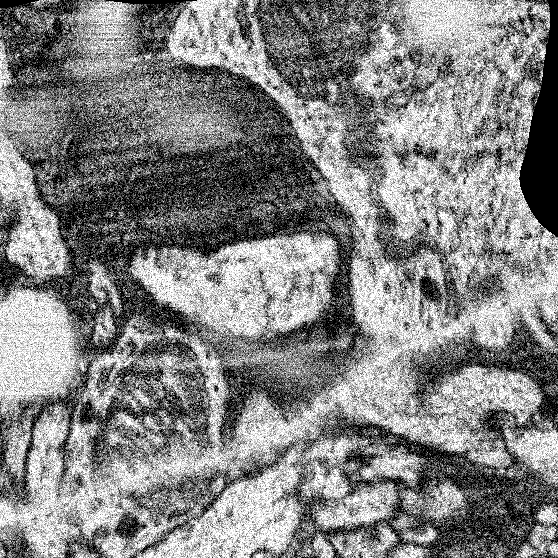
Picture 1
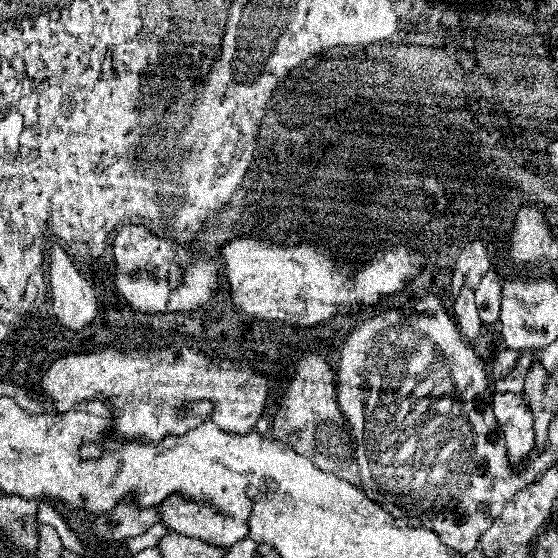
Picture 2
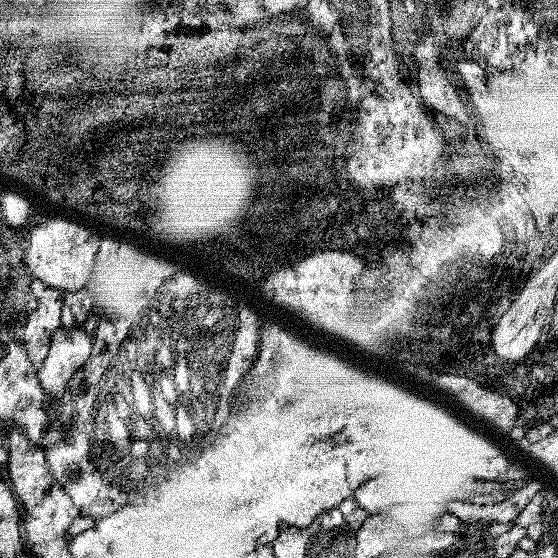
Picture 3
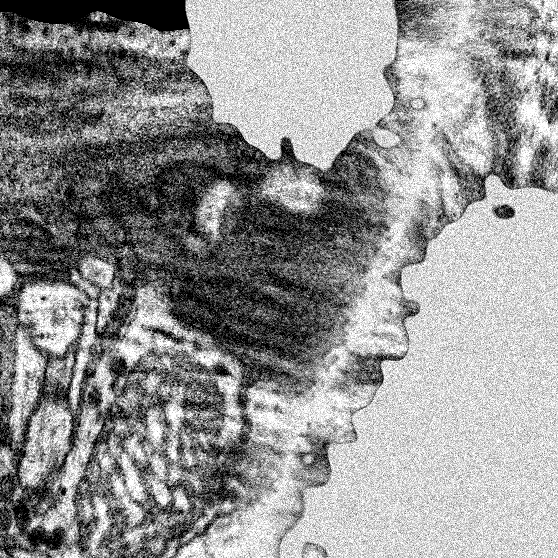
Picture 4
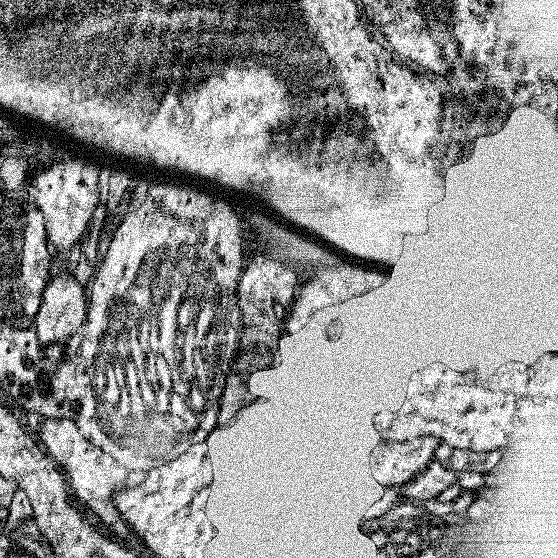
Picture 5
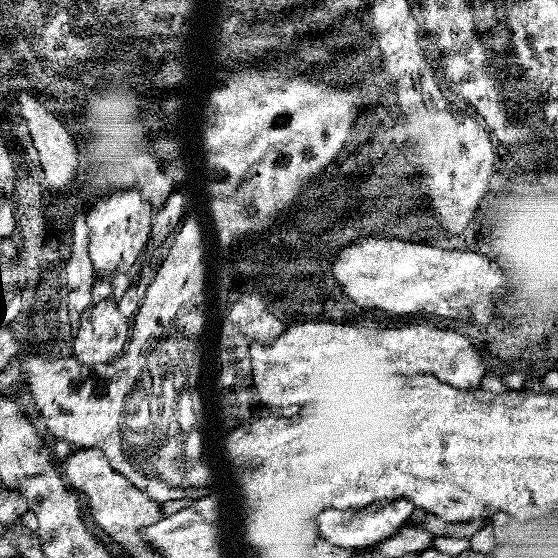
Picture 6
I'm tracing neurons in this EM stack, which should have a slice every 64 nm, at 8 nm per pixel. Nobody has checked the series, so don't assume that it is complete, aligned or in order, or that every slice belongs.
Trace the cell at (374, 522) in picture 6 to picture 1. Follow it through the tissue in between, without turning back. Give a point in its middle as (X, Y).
(372, 501)

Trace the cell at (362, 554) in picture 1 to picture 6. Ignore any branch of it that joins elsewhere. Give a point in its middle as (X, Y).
(410, 540)

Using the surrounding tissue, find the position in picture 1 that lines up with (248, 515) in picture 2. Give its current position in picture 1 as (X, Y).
(321, 506)

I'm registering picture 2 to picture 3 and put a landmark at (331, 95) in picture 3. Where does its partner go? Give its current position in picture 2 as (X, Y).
(270, 105)

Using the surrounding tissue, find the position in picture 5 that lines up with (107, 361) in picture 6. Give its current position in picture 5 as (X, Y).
(70, 327)

